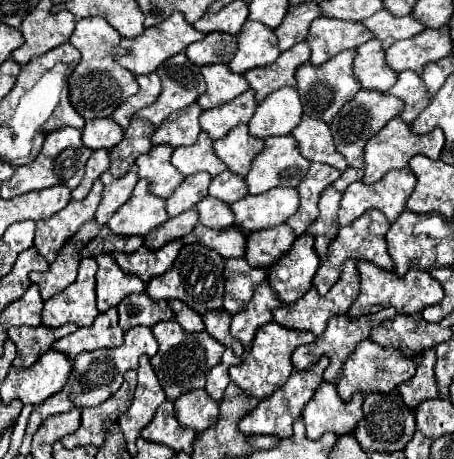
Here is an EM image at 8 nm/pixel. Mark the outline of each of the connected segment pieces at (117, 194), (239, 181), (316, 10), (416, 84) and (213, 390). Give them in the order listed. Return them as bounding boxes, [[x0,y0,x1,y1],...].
[[96,165,138,225],[210,169,248,205],[276,3,322,51],[388,71,432,123],[204,349,234,401]]

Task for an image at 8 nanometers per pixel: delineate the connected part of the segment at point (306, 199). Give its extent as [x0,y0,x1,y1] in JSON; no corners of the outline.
[286,163,340,235]

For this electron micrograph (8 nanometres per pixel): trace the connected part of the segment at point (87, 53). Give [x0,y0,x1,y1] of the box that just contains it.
[68,17,140,119]

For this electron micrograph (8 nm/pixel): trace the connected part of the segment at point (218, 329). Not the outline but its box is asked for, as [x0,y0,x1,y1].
[202,309,244,357]

